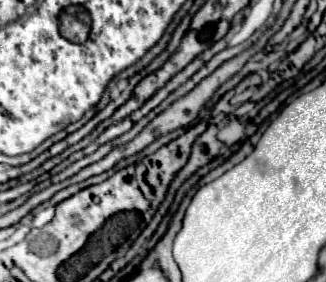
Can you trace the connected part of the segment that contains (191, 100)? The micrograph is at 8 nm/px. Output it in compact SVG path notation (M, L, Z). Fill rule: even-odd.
M226 62L218 66L210 76L206 76L194 90L190 90L186 96L178 98L170 104L164 112L160 112L136 138L130 146L122 146L122 160L130 154L140 152L150 142L154 142L158 136L168 134L172 130L178 130L180 126L188 126L196 120L200 108L212 98L212 94L218 90L220 84L224 84L228 78L232 78L240 68L226 68ZM134 146L134 150L132 150Z

